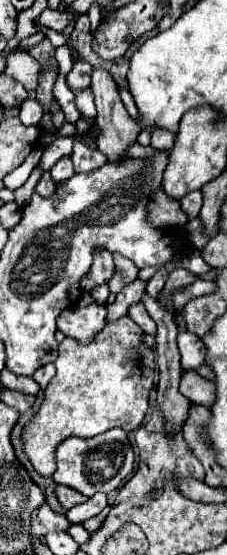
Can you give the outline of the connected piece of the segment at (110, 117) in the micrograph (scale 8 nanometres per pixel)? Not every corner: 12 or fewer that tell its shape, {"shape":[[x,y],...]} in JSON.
{"shape":[[93,69],[97,149],[109,161],[125,157],[141,127],[125,111],[117,83]]}

